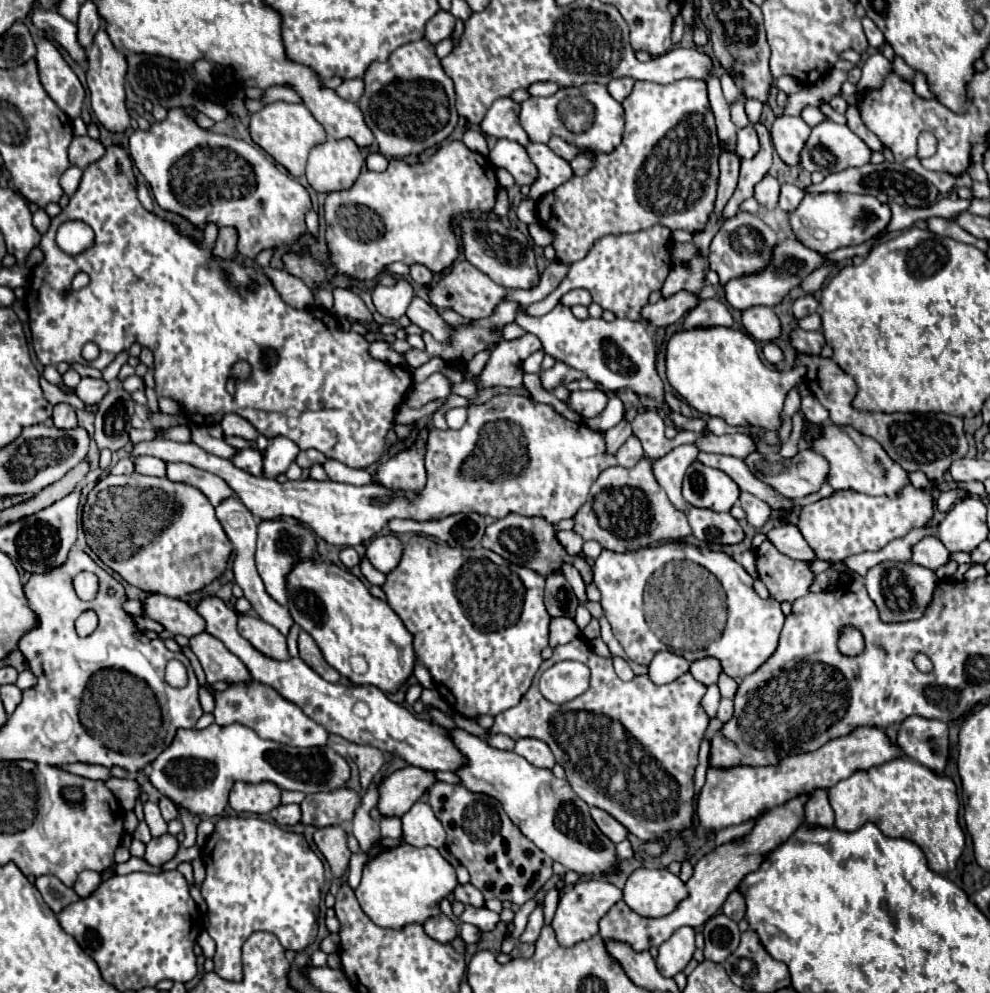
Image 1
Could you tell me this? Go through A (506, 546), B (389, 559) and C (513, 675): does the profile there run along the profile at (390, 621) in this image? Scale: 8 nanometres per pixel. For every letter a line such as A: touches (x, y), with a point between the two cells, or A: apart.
A: apart
B: apart
C: touches (404, 626)

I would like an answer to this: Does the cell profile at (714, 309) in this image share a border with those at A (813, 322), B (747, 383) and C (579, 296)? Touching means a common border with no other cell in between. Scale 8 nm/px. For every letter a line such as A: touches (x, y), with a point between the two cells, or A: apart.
A: apart
B: touches (708, 327)
C: apart

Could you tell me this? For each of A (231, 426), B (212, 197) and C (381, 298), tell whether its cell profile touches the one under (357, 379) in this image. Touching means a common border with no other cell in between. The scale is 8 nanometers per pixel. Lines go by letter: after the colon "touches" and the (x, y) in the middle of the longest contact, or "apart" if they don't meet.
A: touches (242, 418)
B: touches (130, 156)
C: apart

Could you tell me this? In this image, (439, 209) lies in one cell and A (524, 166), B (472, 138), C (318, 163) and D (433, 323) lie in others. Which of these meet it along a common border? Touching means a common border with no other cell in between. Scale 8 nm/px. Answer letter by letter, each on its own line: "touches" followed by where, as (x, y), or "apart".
A: touches (491, 162)
B: touches (473, 150)
C: touches (347, 188)
D: apart

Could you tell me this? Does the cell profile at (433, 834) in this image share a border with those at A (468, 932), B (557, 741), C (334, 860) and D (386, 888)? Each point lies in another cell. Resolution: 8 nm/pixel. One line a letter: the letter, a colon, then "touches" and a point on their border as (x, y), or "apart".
A: apart
B: apart
C: apart
D: touches (421, 846)

